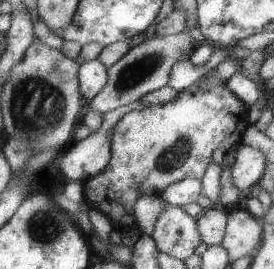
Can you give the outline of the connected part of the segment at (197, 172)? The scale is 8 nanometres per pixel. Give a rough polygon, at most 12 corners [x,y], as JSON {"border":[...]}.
{"border":[[196,82],[114,127],[87,199],[123,234],[136,202],[201,180],[248,108]]}

